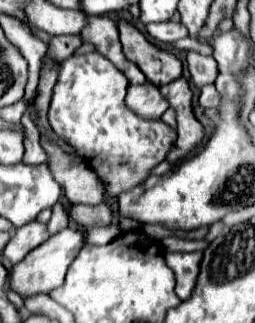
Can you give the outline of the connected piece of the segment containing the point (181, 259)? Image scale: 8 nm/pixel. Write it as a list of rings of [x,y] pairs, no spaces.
[[[168,252],[164,258],[166,258],[166,264],[172,268],[172,272],[176,274],[176,296],[180,300],[186,300],[196,284],[202,254],[200,252],[188,252],[188,254]]]

